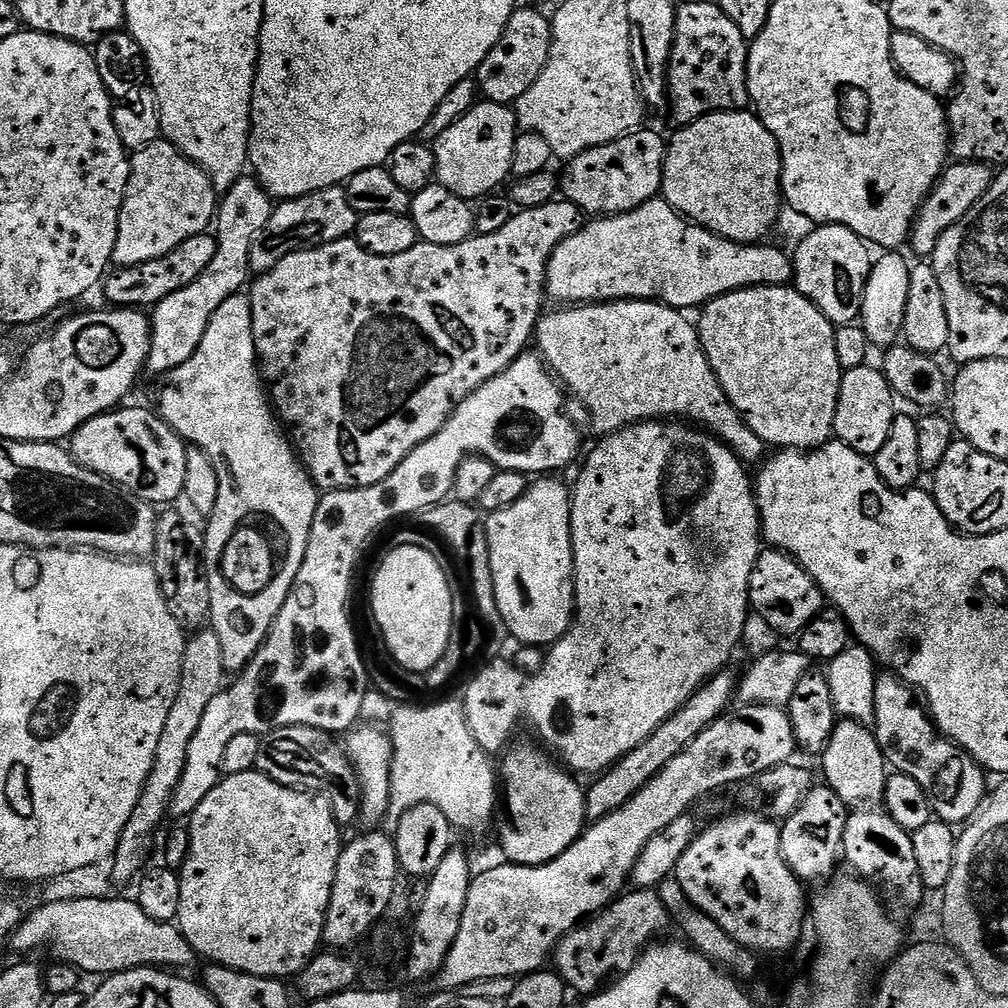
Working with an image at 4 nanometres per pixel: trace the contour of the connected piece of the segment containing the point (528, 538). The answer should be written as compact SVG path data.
M540 478L537 482L529 483L528 489L510 506L491 513L487 517L488 545L490 546L490 570L494 578L494 594L498 598L498 610L504 619L504 626L509 637L521 640L524 644L544 644L551 646L561 640L572 627L574 613L576 611L576 577L574 575L574 558L572 557L572 497L569 485L564 485L560 478Z

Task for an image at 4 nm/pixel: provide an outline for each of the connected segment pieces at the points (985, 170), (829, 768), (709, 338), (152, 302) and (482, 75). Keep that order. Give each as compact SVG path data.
M952 162L945 167L914 221L910 248L920 255L917 257L931 257L932 251L938 246L938 238L942 238L950 226L957 224L988 193L993 179L993 169L983 162Z
M841 719L830 734L830 742L824 748L822 759L823 783L832 788L849 809L876 806L883 801L890 765L885 760L871 727L859 724L857 720Z
M792 286L743 288L714 298L704 305L699 316L700 344L722 390L732 407L739 410L750 430L754 430L765 445L776 450L811 450L833 439L832 427L842 375L835 349L838 328L825 318L814 302L807 300Z
M200 232L194 238L186 238L186 242L182 242L162 258L142 262L133 268L117 267L109 271L102 284L104 296L109 300L107 303L117 309L151 310L158 302L162 302L162 298L170 298L170 294L183 290L190 286L190 282L197 280L202 275L202 270L206 270L206 266L214 262L215 253L215 235Z
M517 7L516 12L510 14L510 22L506 22L506 30L502 30L502 38L498 38L498 46L486 54L486 62L482 62L475 74L479 95L490 104L515 105L516 100L538 82L538 74L546 70L551 45L551 19L536 8Z

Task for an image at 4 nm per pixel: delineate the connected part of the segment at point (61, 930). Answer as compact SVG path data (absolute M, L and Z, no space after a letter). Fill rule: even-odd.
M80 896L77 900L52 900L41 908L21 919L20 925L12 934L11 951L36 952L56 940L57 961L72 964L81 973L93 972L96 978L107 978L114 972L129 972L131 968L158 968L161 970L184 970L198 960L190 942L180 933L179 927L172 922L158 922L142 910L135 899L103 900L100 896Z

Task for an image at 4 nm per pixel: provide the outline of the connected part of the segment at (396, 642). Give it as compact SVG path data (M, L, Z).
M416 544L396 548L380 564L372 580L371 619L380 627L390 654L405 673L429 672L446 654L452 624L456 620L456 604L452 601L452 584L432 552Z

